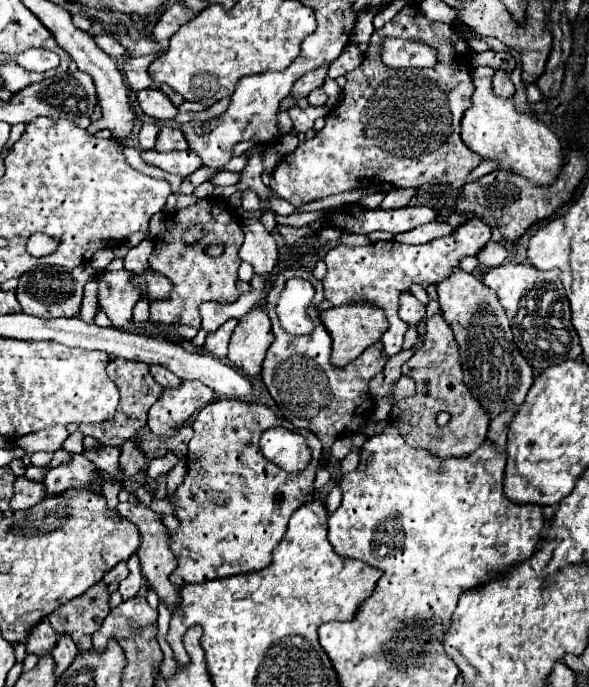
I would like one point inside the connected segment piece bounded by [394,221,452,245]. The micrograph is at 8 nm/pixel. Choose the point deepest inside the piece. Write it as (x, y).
(424, 233)

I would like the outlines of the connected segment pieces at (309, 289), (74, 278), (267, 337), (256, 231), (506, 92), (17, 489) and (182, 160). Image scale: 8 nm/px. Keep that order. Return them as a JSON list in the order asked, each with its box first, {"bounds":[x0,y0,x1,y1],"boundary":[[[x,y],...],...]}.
[{"bounds":[276,277,314,335],"boundary":[[[294,277],[286,283],[286,289],[282,291],[278,305],[276,305],[284,331],[292,335],[312,333],[314,323],[306,313],[312,297],[314,297],[314,287],[308,281]]]},{"bounds":[16,263,94,319],"boundary":[[[90,263],[78,265],[72,271],[66,271],[64,267],[52,267],[52,265],[36,267],[36,269],[30,269],[28,273],[20,275],[18,287],[16,287],[16,297],[18,297],[18,303],[22,305],[22,311],[28,315],[34,315],[40,319],[76,317],[80,311],[84,285],[92,279],[92,275],[94,275],[94,269],[90,267]]]},{"bounds":[228,309,274,377],"boundary":[[[252,309],[242,317],[232,333],[228,361],[248,377],[260,377],[262,361],[274,341],[270,317],[262,309]]]},{"bounds":[240,219,278,277],"boundary":[[[242,219],[242,231],[244,243],[240,247],[240,259],[250,263],[256,275],[268,277],[278,265],[278,249],[272,233],[258,219]]]},{"bounds":[492,71,512,97],"boundary":[[[496,71],[494,79],[492,79],[492,87],[494,87],[494,93],[498,97],[512,97],[512,81],[510,81],[510,73],[508,71]]]},{"bounds":[10,477,46,511],"boundary":[[[18,477],[14,483],[14,497],[10,499],[10,507],[14,511],[26,511],[32,505],[38,505],[46,497],[44,485],[36,485],[34,481],[28,481],[26,477]]]},{"bounds":[142,149,202,177],"boundary":[[[152,149],[152,151],[144,151],[142,159],[148,165],[160,167],[162,171],[176,173],[176,175],[182,175],[182,177],[188,177],[196,169],[202,167],[200,157],[196,153],[192,153],[190,149],[186,149],[186,151],[170,151],[170,153],[158,153],[158,151]]]}]

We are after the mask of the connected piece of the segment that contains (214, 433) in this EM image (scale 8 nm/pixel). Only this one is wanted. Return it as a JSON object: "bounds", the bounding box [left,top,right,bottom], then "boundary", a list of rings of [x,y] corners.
{"bounds":[170,399,322,587],"boundary":[[[240,399],[214,401],[194,417],[194,437],[188,443],[188,473],[184,483],[174,493],[174,515],[180,521],[180,527],[170,531],[170,549],[178,559],[178,567],[170,575],[174,585],[182,587],[188,583],[204,583],[268,567],[272,563],[272,549],[280,543],[288,529],[290,515],[314,499],[314,477],[322,455],[320,439],[308,429],[300,429],[302,437],[308,441],[314,461],[302,473],[288,473],[274,467],[274,463],[270,463],[260,451],[260,435],[272,425],[282,425],[296,431],[290,421],[276,417],[276,413],[266,405],[244,403]]]}

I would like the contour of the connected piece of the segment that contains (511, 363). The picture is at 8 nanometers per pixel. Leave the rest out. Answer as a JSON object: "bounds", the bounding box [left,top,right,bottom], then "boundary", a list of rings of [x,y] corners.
{"bounds":[436,269,534,417],"boundary":[[[456,269],[448,279],[440,281],[436,291],[440,297],[440,313],[454,331],[464,383],[472,397],[490,413],[490,417],[520,407],[532,387],[534,373],[512,341],[510,321],[496,293],[492,293],[492,289],[488,289],[476,275],[462,269]]]}

